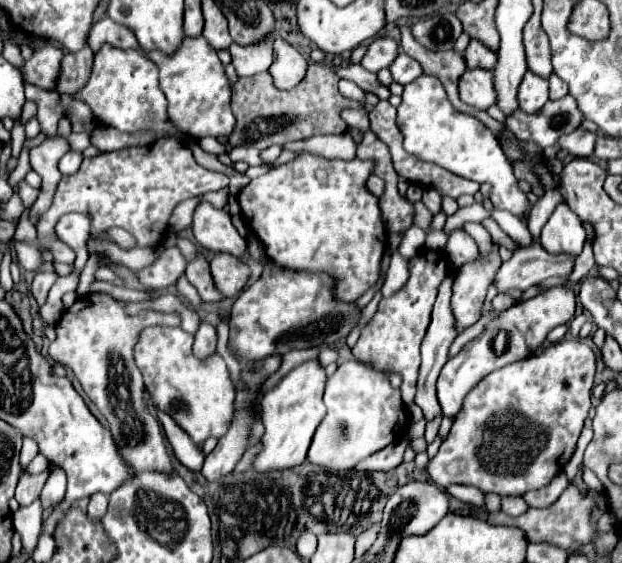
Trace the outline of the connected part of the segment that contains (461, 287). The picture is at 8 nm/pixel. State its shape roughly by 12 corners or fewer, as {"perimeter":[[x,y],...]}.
{"perimeter":[[499,244],[457,270],[451,308],[457,332],[479,320],[501,266]]}

